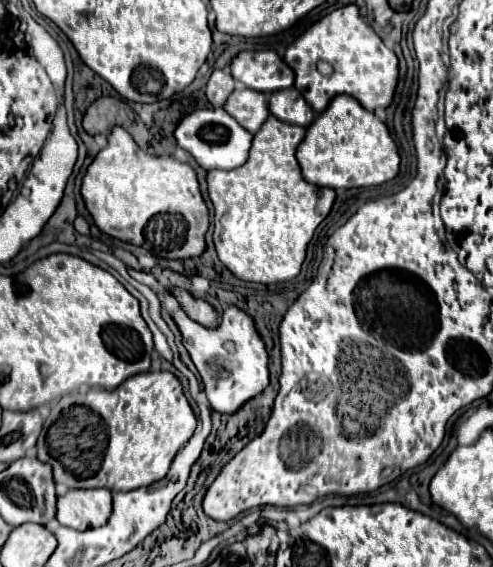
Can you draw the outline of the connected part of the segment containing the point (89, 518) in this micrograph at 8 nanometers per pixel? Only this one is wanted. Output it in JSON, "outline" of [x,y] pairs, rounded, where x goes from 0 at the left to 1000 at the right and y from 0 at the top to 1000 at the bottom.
{"outline":[[[138,864],[118,875],[114,917],[150,935],[199,931],[219,921],[227,907],[227,871],[203,864]]]}

